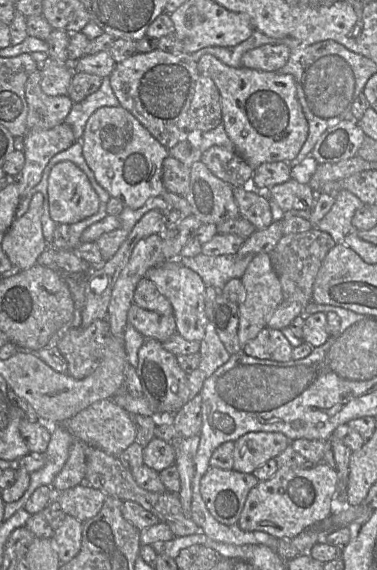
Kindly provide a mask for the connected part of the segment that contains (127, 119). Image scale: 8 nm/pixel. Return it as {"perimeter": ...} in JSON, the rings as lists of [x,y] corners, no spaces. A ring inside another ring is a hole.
{"perimeter":[[[122,106],[101,107],[88,119],[81,139],[83,156],[93,171],[97,182],[111,197],[119,198],[125,207],[139,209],[149,198],[162,197],[170,209],[179,211],[183,216],[192,214],[185,197],[167,191],[162,182],[162,164],[169,156],[168,149],[160,144],[148,130]]]}

